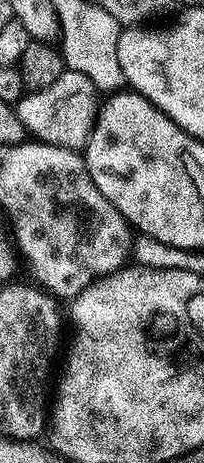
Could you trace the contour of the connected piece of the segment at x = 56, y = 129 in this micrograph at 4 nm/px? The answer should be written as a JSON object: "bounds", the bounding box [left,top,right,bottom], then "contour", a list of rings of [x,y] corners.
{"bounds":[16,68,100,151],"contour":[[[66,68],[53,84],[48,84],[48,88],[23,94],[22,99],[16,103],[16,109],[27,135],[39,142],[81,151],[89,142],[94,124],[98,121],[100,92],[94,87],[92,80],[88,80],[88,76]]]}

